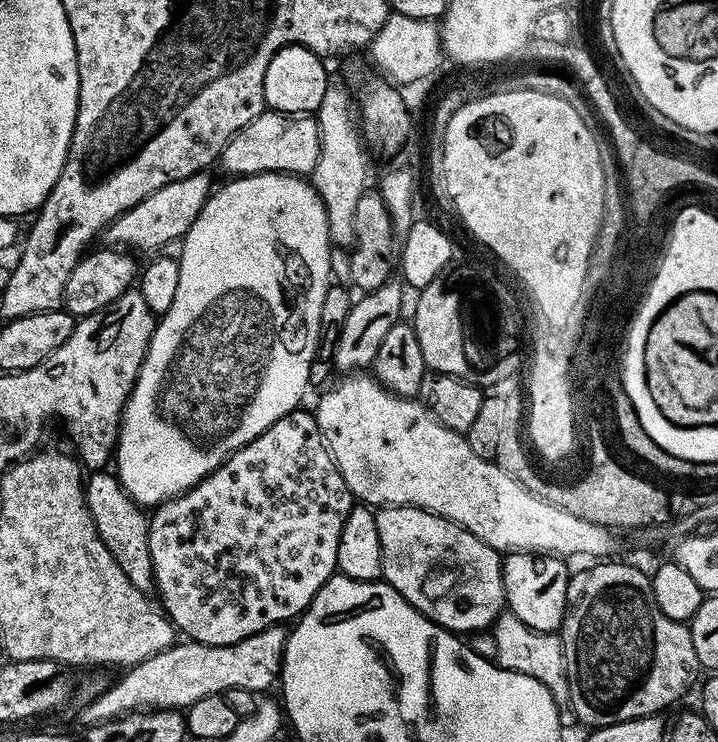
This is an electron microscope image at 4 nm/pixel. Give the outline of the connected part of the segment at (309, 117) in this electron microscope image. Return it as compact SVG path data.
M265 110L254 118L224 148L219 167L224 167L229 177L256 176L259 172L287 172L290 176L307 177L318 162L320 131L312 114L289 114Z

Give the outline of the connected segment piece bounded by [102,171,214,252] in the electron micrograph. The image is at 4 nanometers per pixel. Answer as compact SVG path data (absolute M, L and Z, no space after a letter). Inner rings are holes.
M203 171L190 174L190 178L178 178L178 182L166 182L162 190L154 190L154 194L142 198L138 206L126 210L112 221L102 233L103 243L109 247L156 252L168 242L183 240L214 191L214 183L208 175L207 171Z

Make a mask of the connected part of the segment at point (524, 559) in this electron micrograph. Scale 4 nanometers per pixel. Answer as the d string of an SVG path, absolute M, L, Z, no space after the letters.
M514 552L503 557L504 599L509 613L516 615L532 631L559 633L564 622L570 568L552 554Z

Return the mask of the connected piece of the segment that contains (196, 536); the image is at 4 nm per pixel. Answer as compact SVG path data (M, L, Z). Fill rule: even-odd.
M297 410L287 412L278 422L274 422L258 438L254 438L246 446L232 453L224 463L212 471L202 482L175 496L172 500L165 500L163 504L155 505L148 522L148 537L150 538L150 562L154 562L155 591L160 592L159 607L172 622L177 633L183 634L189 641L196 641L206 646L230 646L232 643L242 642L268 627L287 625L295 621L310 606L312 599L322 590L324 583L337 575L338 569L338 538L342 534L342 522L346 522L346 514L350 514L354 497L346 486L334 458L328 453L328 446L324 442L324 435L315 415L311 411Z

